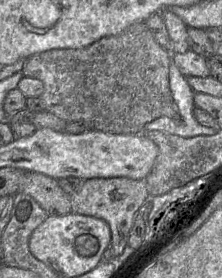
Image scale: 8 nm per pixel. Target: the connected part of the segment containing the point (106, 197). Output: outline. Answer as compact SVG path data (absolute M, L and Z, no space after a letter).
M127 177L91 178L83 181L80 190L70 196L72 213L92 216L107 222L111 232L111 242L101 256L100 262L119 256L128 243L129 232L138 209L150 199L145 180Z

